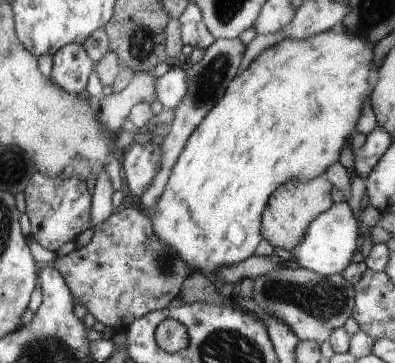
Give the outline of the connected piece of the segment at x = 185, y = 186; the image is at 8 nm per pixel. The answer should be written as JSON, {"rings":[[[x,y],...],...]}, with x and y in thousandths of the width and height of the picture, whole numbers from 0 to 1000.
{"rings":[[[858,66],[851,74],[797,91],[797,96],[777,102],[777,107],[762,107],[762,113],[747,113],[747,107],[732,107],[724,99],[711,113],[701,113],[699,121],[661,140],[623,190],[608,196],[580,226],[565,262],[549,273],[524,317],[509,328],[504,344],[489,355],[484,372],[468,388],[463,410],[458,410],[443,449],[433,457],[413,532],[403,537],[392,570],[377,576],[377,601],[382,603],[382,620],[390,623],[392,653],[403,653],[403,664],[413,664],[418,675],[433,675],[443,702],[458,719],[468,719],[468,730],[473,730],[481,749],[499,741],[504,752],[534,766],[559,741],[559,730],[580,736],[580,730],[595,730],[595,725],[635,708],[646,680],[651,680],[651,669],[661,664],[663,642],[656,642],[656,636],[663,636],[663,631],[656,631],[656,598],[663,598],[676,551],[691,537],[696,521],[706,510],[716,510],[722,499],[737,499],[737,493],[752,493],[762,504],[787,499],[787,493],[797,493],[797,488],[818,479],[818,471],[833,455],[843,455],[853,444],[858,410],[878,405],[873,383],[894,361],[894,339],[909,322],[909,300],[914,300],[914,284],[924,281],[919,278],[924,262],[934,262],[934,251],[944,251],[939,234],[934,234],[939,190],[949,190],[949,201],[954,201],[954,182],[939,179],[939,135],[944,129],[949,124],[934,124],[924,107],[884,96],[868,74],[858,74]]]}

